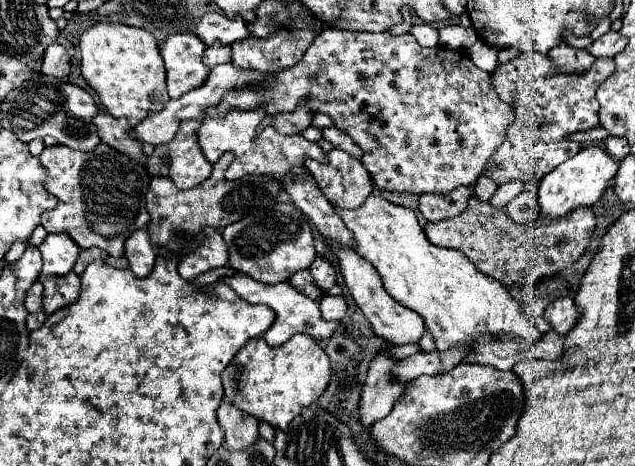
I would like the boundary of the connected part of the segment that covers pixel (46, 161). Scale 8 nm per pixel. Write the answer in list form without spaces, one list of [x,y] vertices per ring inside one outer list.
[[[103,142],[93,152],[77,152],[61,144],[47,146],[39,160],[49,170],[45,188],[59,198],[57,208],[41,216],[41,224],[47,232],[67,232],[81,248],[97,246],[111,256],[123,256],[127,236],[147,228],[143,196],[147,194],[151,176],[145,166]]]

